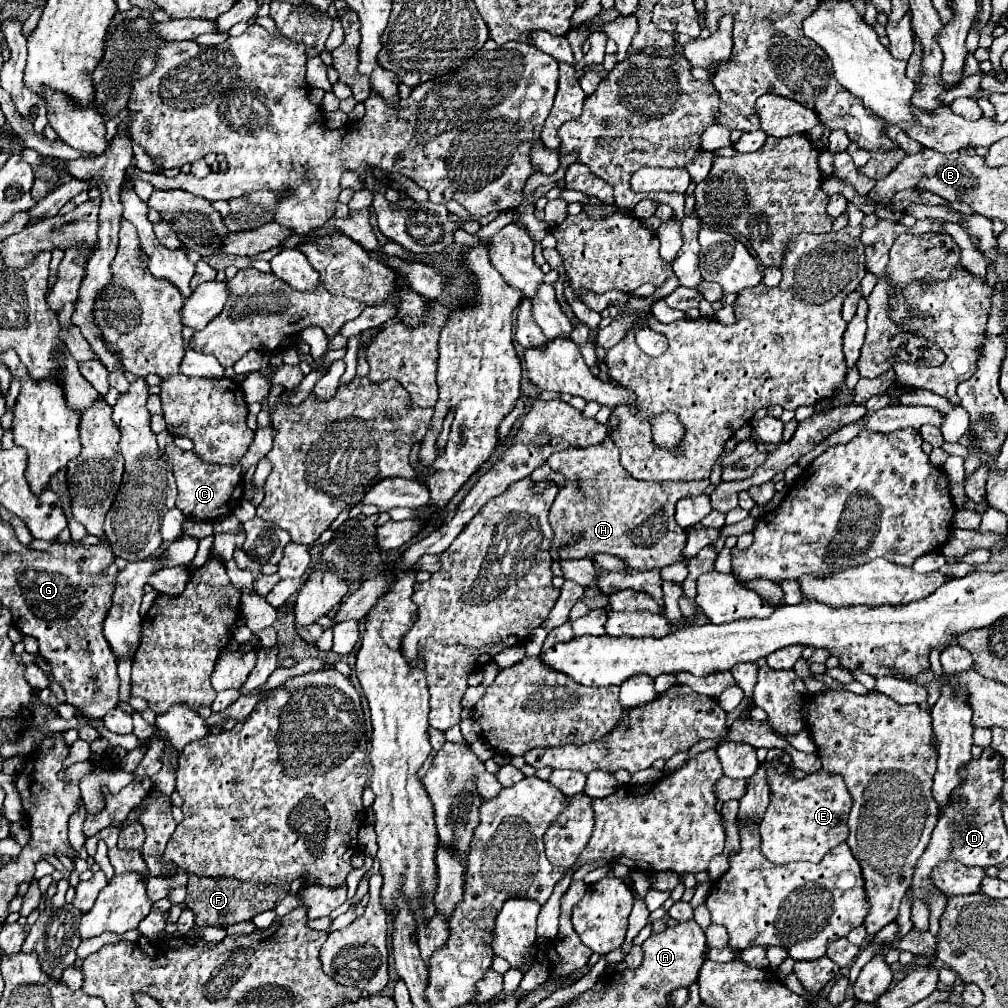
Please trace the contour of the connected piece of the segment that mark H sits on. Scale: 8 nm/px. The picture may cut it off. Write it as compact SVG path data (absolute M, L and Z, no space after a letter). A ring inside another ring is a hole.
M607 436L597 446L589 446L589 448L581 448L581 450L569 448L565 452L557 452L547 460L547 464L553 470L563 472L563 476L567 480L567 486L559 488L559 494L557 494L557 498L551 506L551 514L549 514L551 528L555 532L551 546L559 546L559 556L587 558L591 554L605 552L605 554L621 558L627 564L627 568L635 568L635 570L663 568L663 566L683 560L683 548L687 544L687 534L673 520L675 504L681 498L703 494L703 490L709 486L707 480L689 480L689 482L641 482L641 480L635 480L621 466L619 448L615 446L611 436ZM575 534L581 536L581 542L567 544L567 540Z

